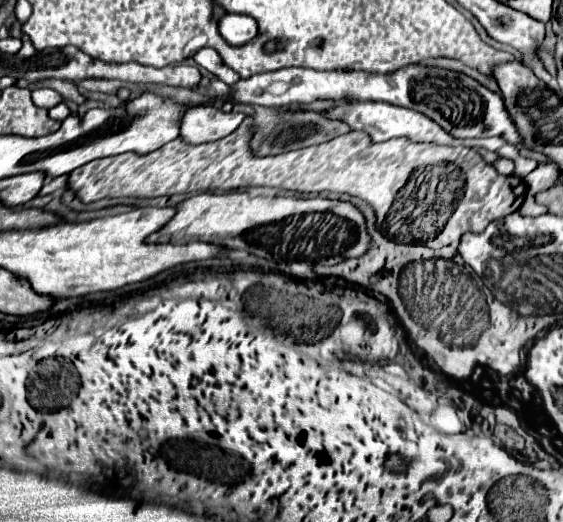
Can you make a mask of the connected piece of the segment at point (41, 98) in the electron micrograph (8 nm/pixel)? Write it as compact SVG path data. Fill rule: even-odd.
M36 88L36 90L32 92L32 100L34 100L38 106L42 106L42 108L52 108L52 106L56 106L58 102L62 102L62 96L60 96L58 92L54 92L54 90L48 90L48 88Z

